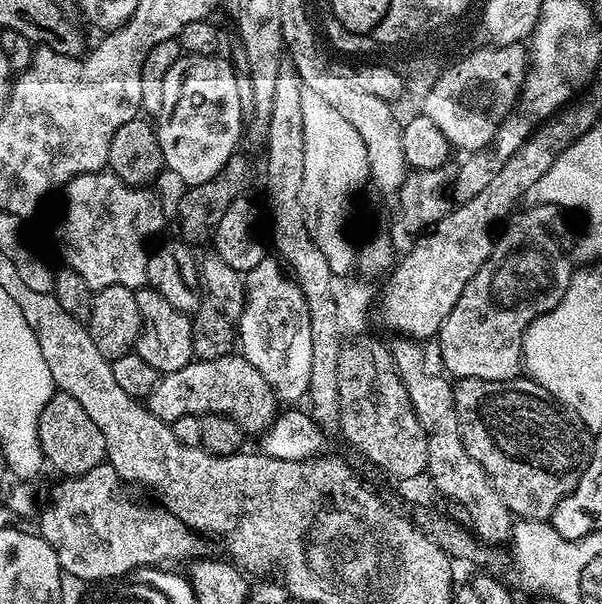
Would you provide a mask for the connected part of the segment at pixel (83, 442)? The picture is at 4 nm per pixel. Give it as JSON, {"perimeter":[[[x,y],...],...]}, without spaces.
{"perimeter":[[[54,393],[51,401],[47,401],[39,417],[39,441],[46,464],[62,471],[60,474],[65,477],[86,475],[91,469],[106,462],[105,442],[103,433],[99,433],[99,425],[87,417],[83,405],[79,405],[79,401],[70,395]]]}

